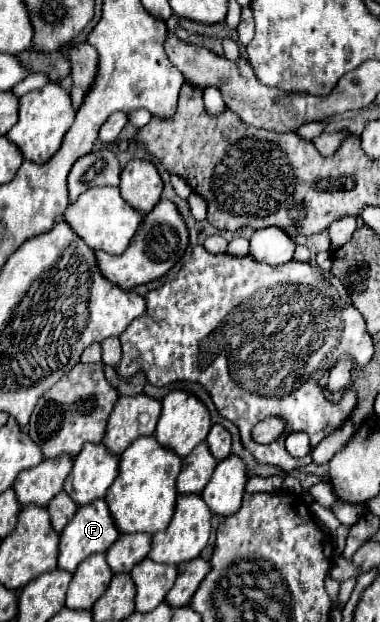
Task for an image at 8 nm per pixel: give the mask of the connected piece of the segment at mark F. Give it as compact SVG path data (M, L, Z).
M98 499L98 501L92 501L88 505L82 505L78 507L74 519L66 525L66 529L60 533L60 553L58 553L58 567L64 569L64 571L70 571L74 573L76 567L86 559L90 557L92 553L104 553L108 551L108 547L118 539L120 531L114 523L114 517L108 509L108 503L104 499Z

